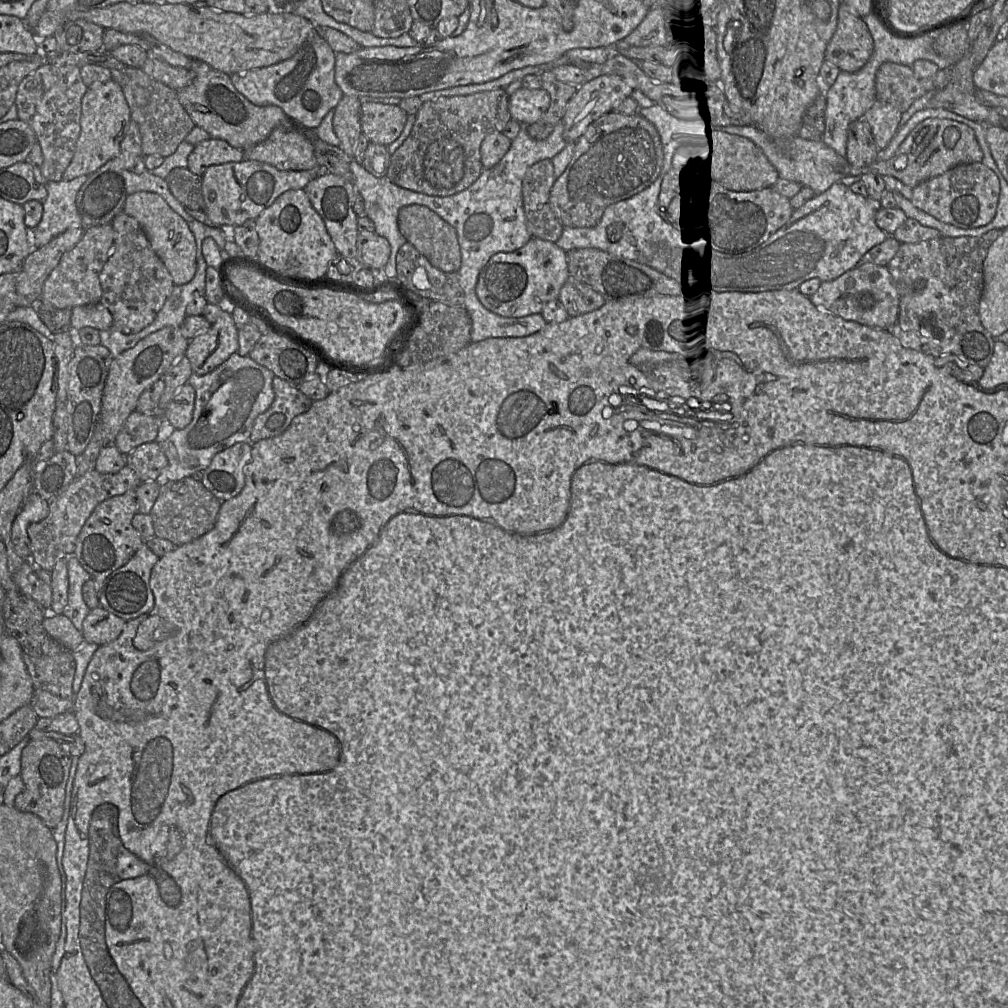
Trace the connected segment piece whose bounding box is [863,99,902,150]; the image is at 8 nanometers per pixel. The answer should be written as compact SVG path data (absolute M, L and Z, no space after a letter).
M878 99L865 112L863 118L869 124L876 145L883 150L891 141L901 120L902 111L895 106Z

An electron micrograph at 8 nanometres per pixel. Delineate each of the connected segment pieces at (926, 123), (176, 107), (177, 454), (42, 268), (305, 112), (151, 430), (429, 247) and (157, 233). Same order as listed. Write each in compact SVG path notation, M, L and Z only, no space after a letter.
M927 118L913 128L891 158L877 159L861 168L849 169L849 175L877 173L881 176L892 176L914 188L957 165L981 162L982 159L983 151L971 127L952 119Z
M124 67L113 72L113 79L120 85L130 110L131 120L137 123L141 135L143 156L172 155L184 141L195 124L177 98L177 91L155 80L141 68Z
M236 352L208 374L192 373L188 384L195 390L193 418L188 426L172 431L159 443L168 465L158 476L158 484L161 486L204 471L217 453L236 443L249 442L255 419L274 401L274 377L272 371L256 363L248 355L240 356Z
M68 228L63 233L57 235L47 244L38 249L33 249L23 260L18 271L16 280L16 306L26 307L32 306L36 299L40 299L43 285L51 271L58 264L61 256L71 248L73 248L83 235L83 228Z
M316 32L291 58L271 66L234 73L230 79L237 91L251 103L278 106L298 127L314 130L344 96L335 82L335 59L336 52Z
M134 411L116 436L114 445L122 454L127 455L142 444L156 442L163 424L165 424L165 420L157 413Z
M412 204L399 210L397 223L401 234L427 258L432 266L446 273L459 271L461 267L461 251L457 232L437 213L424 205Z
M141 191L128 195L123 212L138 221L150 247L169 271L174 285L190 282L196 273L196 242L188 223L160 195L153 192Z

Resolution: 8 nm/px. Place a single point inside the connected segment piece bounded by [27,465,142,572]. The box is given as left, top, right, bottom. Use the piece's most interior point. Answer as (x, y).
(54, 538)

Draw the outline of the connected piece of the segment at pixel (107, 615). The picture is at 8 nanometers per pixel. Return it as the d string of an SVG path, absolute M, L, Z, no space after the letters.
M98 606L90 610L83 620L84 641L99 646L108 644L121 634L126 622L123 618Z

